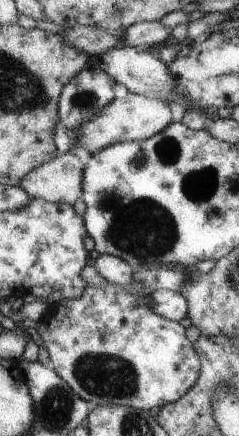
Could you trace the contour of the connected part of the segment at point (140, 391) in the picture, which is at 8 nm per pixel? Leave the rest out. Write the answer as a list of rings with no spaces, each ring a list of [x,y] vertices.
[[[107,284],[106,286],[90,286],[86,285],[84,292],[80,298],[62,298],[60,302],[49,305],[46,314],[38,322],[38,332],[42,339],[43,346],[48,350],[48,354],[54,370],[58,372],[58,376],[70,386],[82,400],[92,402],[98,406],[128,406],[138,410],[151,411],[152,408],[161,408],[164,404],[176,402],[179,398],[185,396],[194,385],[197,384],[198,378],[201,376],[201,357],[200,352],[196,349],[196,345],[186,336],[186,328],[180,324],[162,315],[154,314],[153,307],[150,306],[149,299],[142,292],[130,292],[123,286]]]

